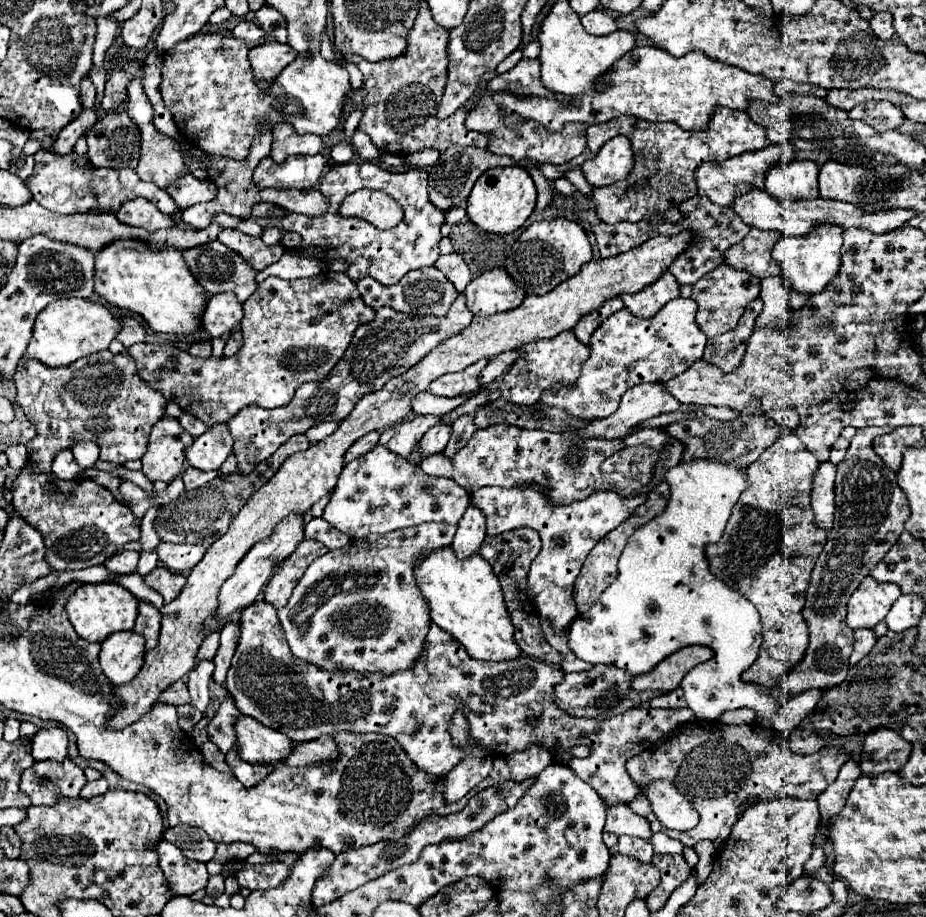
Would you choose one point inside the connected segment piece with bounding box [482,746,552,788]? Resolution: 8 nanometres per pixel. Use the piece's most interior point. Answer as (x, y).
(520, 766)

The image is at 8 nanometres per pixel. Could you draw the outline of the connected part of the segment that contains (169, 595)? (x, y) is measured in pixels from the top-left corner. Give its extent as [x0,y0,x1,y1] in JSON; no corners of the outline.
[144,566,186,602]

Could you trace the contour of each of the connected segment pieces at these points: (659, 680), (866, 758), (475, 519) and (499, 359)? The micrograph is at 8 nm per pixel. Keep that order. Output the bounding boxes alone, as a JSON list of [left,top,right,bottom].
[[630,646,714,692],[862,728,910,774],[452,506,486,560],[480,350,518,386]]

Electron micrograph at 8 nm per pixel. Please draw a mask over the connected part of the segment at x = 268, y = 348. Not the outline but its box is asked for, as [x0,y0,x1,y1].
[128,272,374,426]

